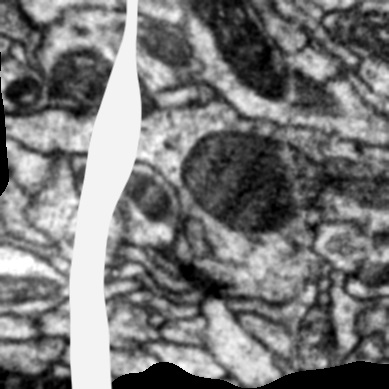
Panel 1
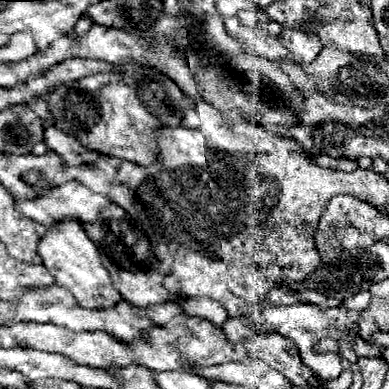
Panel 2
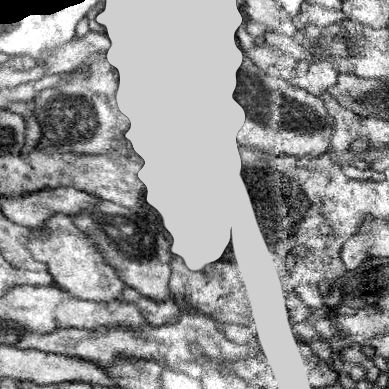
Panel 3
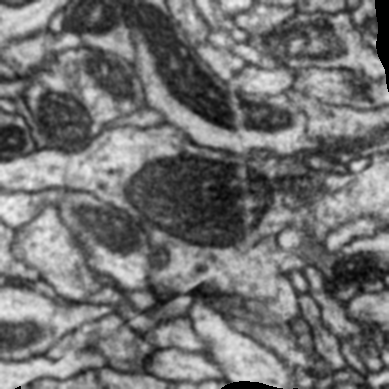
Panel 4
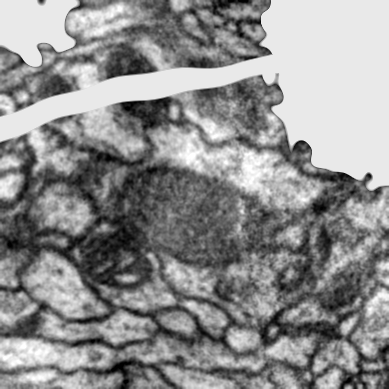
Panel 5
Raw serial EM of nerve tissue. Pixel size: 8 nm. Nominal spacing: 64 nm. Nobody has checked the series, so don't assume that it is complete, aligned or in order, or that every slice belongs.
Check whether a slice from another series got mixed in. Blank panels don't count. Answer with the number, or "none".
none

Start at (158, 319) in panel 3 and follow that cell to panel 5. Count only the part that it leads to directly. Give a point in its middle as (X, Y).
(182, 324)

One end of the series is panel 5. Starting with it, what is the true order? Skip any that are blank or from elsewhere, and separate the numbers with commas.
5, 2, 3, 4, 1

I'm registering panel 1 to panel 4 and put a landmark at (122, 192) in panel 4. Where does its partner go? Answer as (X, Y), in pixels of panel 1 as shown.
(175, 170)

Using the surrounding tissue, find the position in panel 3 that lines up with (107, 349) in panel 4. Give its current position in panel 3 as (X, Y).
(97, 360)

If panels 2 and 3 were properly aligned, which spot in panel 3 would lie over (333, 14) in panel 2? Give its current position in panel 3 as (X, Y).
(350, 40)

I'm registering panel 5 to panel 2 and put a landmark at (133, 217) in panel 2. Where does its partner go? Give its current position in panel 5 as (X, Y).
(115, 226)

